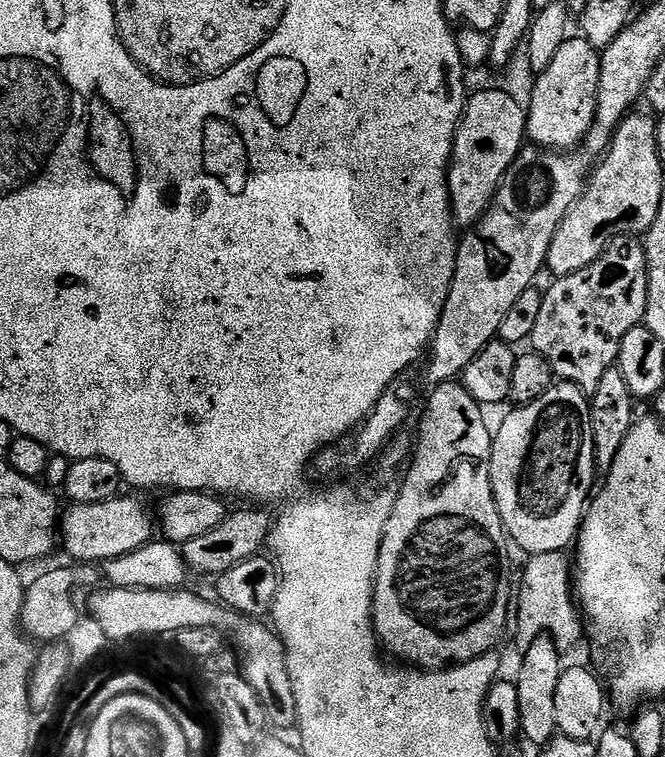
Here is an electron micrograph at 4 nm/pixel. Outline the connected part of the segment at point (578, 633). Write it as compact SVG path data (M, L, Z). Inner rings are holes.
M565 551L531 555L518 582L514 614L516 646L519 653L530 648L530 642L541 635L551 636L561 652L572 649L584 636L584 626L578 617L578 608L572 595L572 560Z

